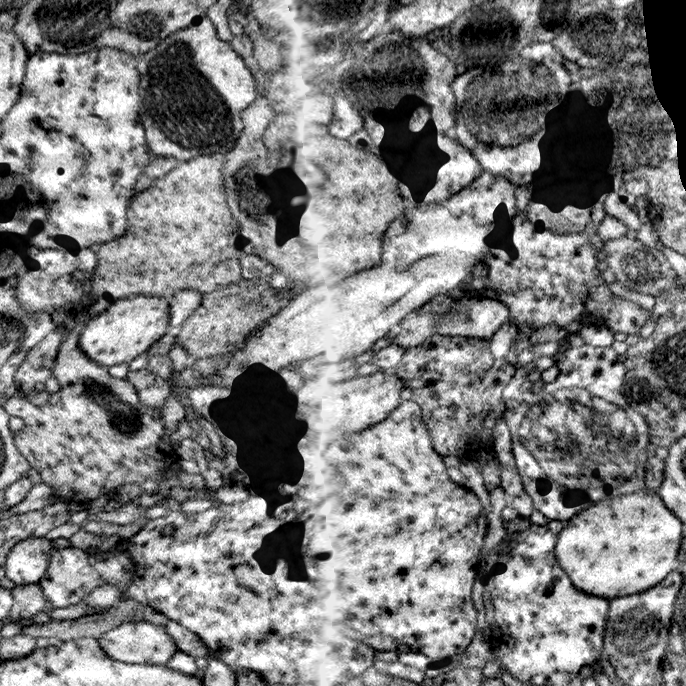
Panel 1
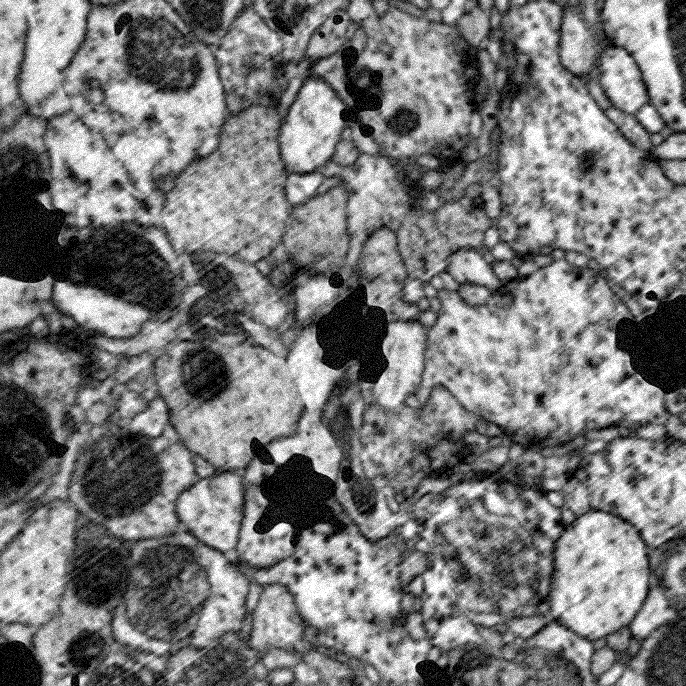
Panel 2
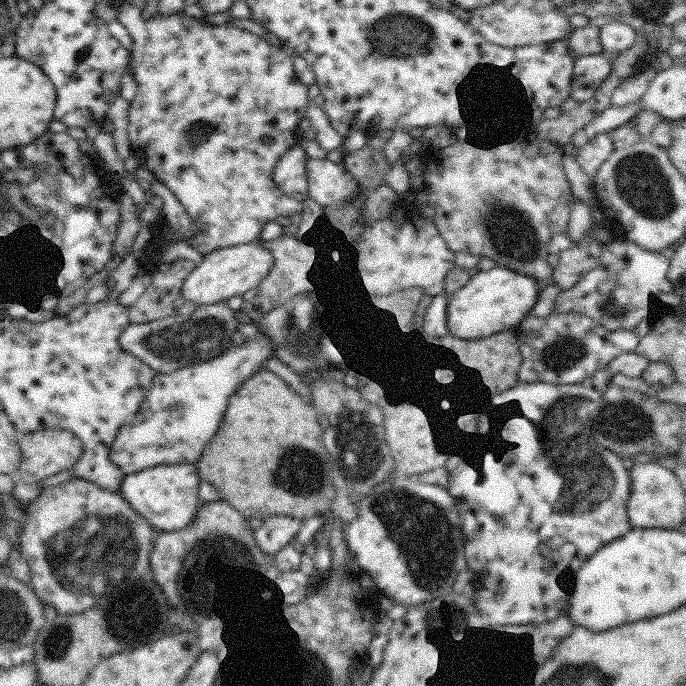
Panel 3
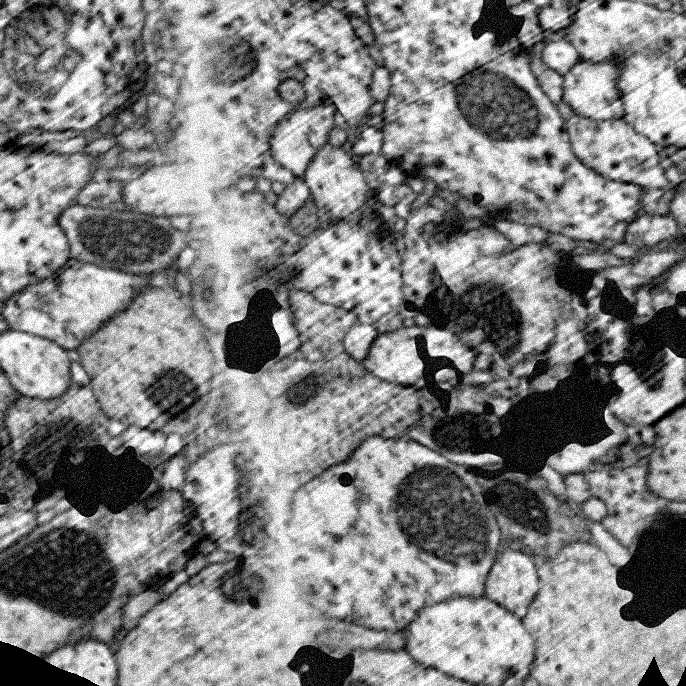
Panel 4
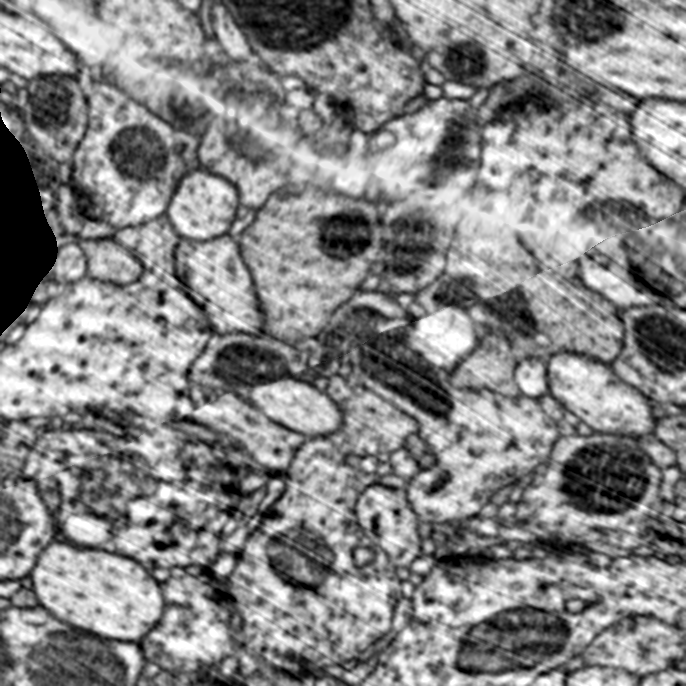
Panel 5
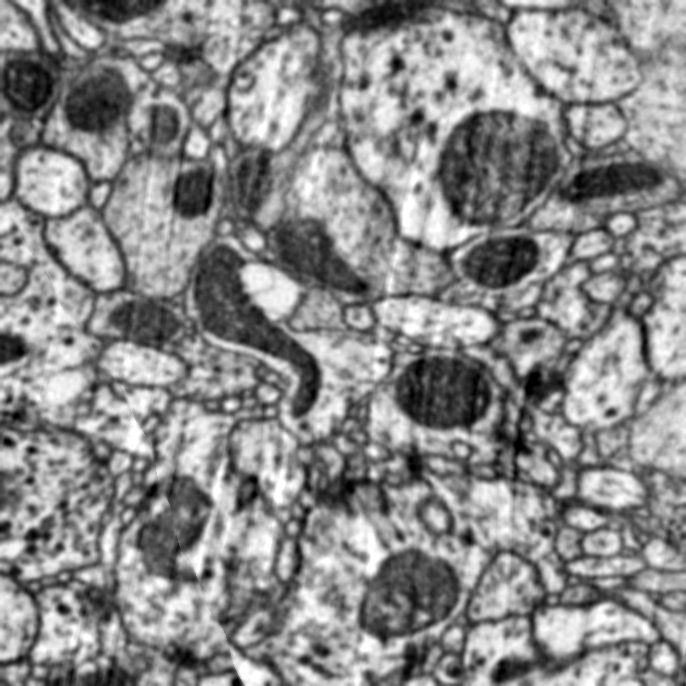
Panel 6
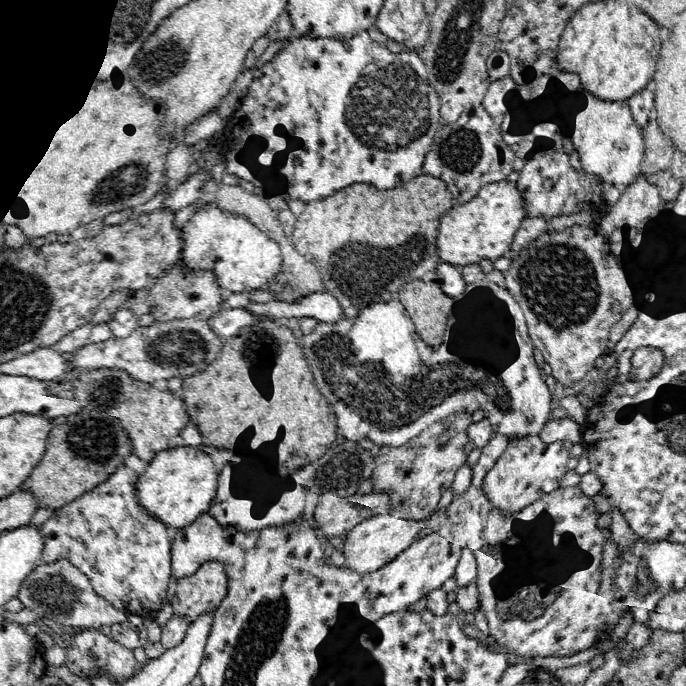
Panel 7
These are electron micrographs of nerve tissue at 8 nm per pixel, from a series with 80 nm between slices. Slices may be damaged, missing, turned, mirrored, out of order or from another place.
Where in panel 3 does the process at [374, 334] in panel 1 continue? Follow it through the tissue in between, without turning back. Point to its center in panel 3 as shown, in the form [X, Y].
[181, 411]

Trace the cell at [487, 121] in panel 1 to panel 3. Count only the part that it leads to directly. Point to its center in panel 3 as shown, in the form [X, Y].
[80, 542]

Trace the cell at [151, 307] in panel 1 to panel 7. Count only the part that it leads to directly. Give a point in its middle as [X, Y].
[482, 229]

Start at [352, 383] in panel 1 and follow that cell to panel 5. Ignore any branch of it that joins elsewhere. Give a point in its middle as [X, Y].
[296, 405]

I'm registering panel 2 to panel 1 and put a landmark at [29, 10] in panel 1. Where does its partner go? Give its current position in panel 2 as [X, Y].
[2, 134]

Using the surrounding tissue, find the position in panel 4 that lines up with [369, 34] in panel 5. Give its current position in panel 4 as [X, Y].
[134, 577]

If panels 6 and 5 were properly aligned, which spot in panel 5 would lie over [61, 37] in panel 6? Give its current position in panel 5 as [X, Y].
[217, 47]

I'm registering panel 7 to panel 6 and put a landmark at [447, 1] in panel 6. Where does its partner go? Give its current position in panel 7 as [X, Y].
[248, 72]

